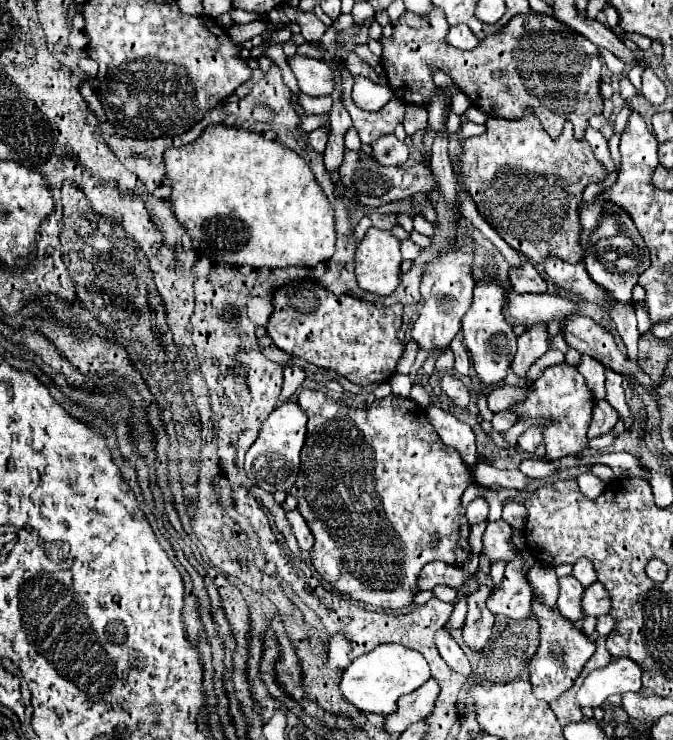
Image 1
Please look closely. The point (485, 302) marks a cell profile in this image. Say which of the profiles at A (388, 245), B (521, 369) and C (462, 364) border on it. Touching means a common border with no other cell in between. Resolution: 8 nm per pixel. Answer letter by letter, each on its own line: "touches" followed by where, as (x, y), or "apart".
A: apart
B: touches (515, 351)
C: touches (465, 345)

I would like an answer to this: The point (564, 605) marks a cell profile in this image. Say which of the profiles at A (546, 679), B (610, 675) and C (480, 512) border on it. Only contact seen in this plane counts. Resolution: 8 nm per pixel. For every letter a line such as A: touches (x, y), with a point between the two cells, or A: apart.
A: touches (566, 616)
B: apart
C: apart

